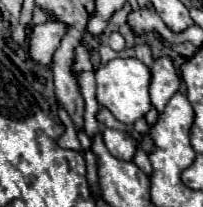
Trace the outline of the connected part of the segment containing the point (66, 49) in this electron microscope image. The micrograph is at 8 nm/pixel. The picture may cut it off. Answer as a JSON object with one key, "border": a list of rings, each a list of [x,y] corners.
{"border":[[[67,33],[53,55],[53,81],[55,81],[55,95],[59,105],[69,113],[75,129],[83,127],[83,99],[79,95],[77,79],[71,69],[73,65],[73,49],[79,43],[75,33]]]}

